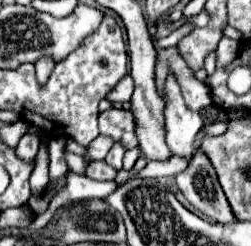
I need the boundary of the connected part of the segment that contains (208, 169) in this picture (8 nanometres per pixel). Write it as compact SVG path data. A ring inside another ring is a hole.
M197 150L189 166L181 174L177 174L177 186L185 194L185 198L195 208L199 208L209 220L221 224L235 220L229 202L223 194L223 188L217 180L215 168L205 152Z

